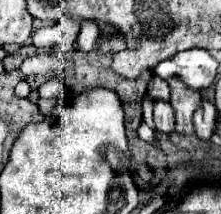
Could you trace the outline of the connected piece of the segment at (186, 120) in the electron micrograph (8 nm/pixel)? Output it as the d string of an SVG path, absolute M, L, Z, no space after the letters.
M180 80L168 82L170 86L170 104L176 112L176 132L192 134L192 116L200 104L200 92L190 90L188 86L180 86Z

